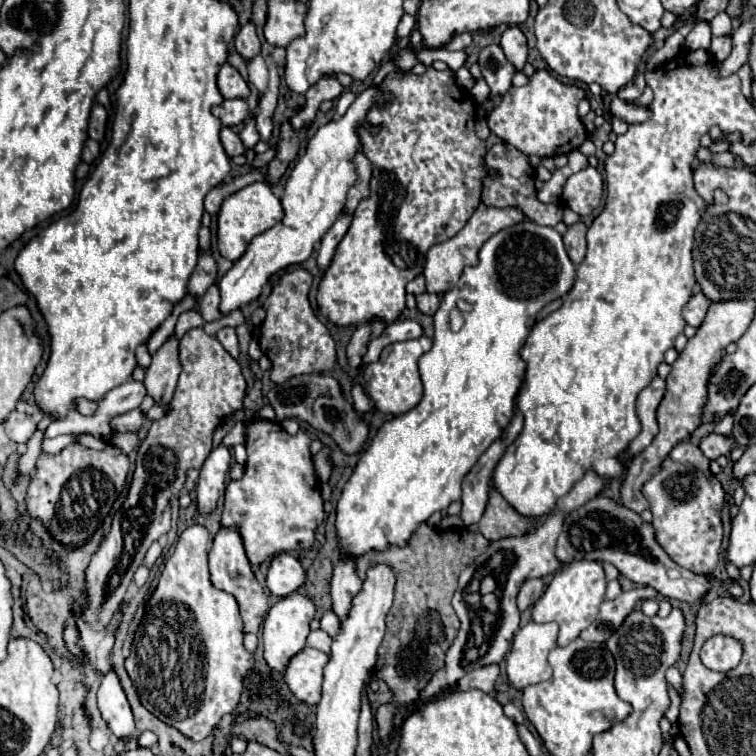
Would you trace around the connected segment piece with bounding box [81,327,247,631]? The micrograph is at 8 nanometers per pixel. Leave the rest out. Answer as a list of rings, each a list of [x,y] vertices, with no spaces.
[[[201,327],[191,329],[179,341],[179,363],[181,375],[171,403],[171,413],[155,421],[149,427],[147,437],[141,441],[127,499],[113,515],[111,529],[103,537],[87,567],[89,603],[81,619],[95,631],[103,631],[111,623],[151,543],[169,533],[169,499],[183,489],[189,469],[201,469],[203,459],[213,445],[213,433],[221,425],[217,421],[227,419],[243,409],[247,383],[239,363],[231,355],[227,355],[221,343],[215,337],[207,335]]]

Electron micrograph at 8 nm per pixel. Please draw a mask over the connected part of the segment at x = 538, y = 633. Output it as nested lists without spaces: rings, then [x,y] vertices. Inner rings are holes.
[[[531,621],[515,633],[507,655],[507,677],[515,689],[525,689],[551,677],[547,655],[557,645],[557,631],[557,623],[541,625]]]

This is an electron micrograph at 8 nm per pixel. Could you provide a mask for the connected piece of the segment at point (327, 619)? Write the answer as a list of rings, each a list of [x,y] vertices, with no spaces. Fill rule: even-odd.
[[[325,611],[323,619],[321,619],[321,629],[323,629],[331,639],[337,637],[337,633],[339,633],[339,619],[335,617],[333,611]]]

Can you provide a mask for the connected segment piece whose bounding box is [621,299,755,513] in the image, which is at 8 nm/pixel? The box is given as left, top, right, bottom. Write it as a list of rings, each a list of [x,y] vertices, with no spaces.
[[[741,299],[741,301],[713,301],[707,317],[703,319],[703,323],[699,325],[697,333],[687,341],[687,347],[679,353],[677,361],[671,367],[671,373],[667,377],[667,393],[661,401],[661,409],[657,409],[657,421],[661,421],[659,425],[659,437],[655,437],[651,441],[651,445],[639,455],[635,457],[629,467],[627,467],[627,475],[621,487],[621,503],[637,513],[643,513],[643,509],[649,509],[647,499],[641,495],[641,487],[647,479],[651,479],[651,475],[659,469],[661,461],[671,453],[671,449],[681,443],[683,439],[687,439],[699,425],[701,419],[699,415],[703,413],[703,403],[707,401],[707,379],[711,375],[711,369],[721,361],[721,353],[723,349],[737,341],[747,327],[751,325],[755,315],[755,301],[753,299]]]

